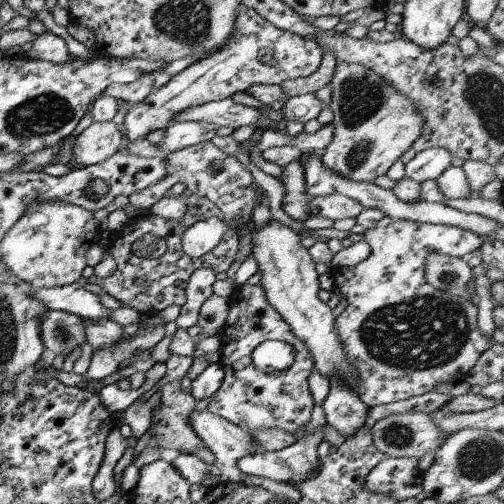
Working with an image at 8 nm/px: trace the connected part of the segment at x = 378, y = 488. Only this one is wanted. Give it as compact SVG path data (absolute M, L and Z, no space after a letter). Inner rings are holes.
M384 456L365 477L366 489L394 496L398 501L422 491L423 473L417 471L417 459Z

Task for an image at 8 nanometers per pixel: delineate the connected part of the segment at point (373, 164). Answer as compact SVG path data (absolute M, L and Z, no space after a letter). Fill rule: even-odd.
M335 63L328 86L333 119L332 138L320 152L321 162L334 173L371 183L393 164L421 134L424 120L412 102L371 69L357 63Z

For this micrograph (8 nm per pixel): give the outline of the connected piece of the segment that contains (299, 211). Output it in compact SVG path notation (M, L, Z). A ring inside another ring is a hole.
M292 160L281 168L276 176L283 185L284 194L281 199L281 210L295 222L303 222L308 218L308 204L312 199L305 192L304 175L306 170L299 160Z

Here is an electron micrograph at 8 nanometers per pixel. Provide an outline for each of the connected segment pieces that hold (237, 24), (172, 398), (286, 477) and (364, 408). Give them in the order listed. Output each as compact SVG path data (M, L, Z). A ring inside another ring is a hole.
M244 8L236 14L232 35L220 49L187 66L155 92L131 105L124 115L123 141L145 139L150 132L177 123L174 116L187 107L222 101L234 91L246 91L249 85L278 85L289 78L308 77L317 70L320 60L321 49L314 40L278 29L253 9Z
M169 381L159 388L159 404L150 413L150 443L155 444L163 450L177 450L179 453L192 454L201 462L204 462L210 469L215 471L214 458L209 454L208 448L201 442L201 439L193 432L190 425L189 415L194 410L196 400L187 392L181 389L177 381Z
M315 428L315 430L298 438L292 445L284 449L273 451L269 447L266 447L261 453L241 457L236 462L236 467L247 475L263 476L263 478L270 478L279 482L292 483L292 486L295 483L298 484L304 480L312 479L320 469L316 448L323 441L322 428Z
M339 377L328 381L328 393L321 404L326 424L337 430L343 438L350 437L365 426L369 407Z

